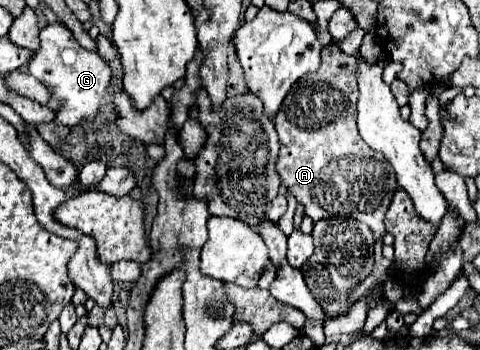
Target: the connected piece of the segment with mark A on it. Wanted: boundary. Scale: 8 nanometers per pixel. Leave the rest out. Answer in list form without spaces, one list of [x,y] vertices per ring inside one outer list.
[[[329,44],[323,48],[319,70],[295,82],[295,86],[289,90],[275,118],[275,128],[279,134],[277,172],[281,176],[283,186],[297,198],[299,204],[305,206],[305,214],[313,222],[321,218],[331,218],[331,216],[351,216],[359,222],[365,222],[371,228],[375,240],[383,240],[383,236],[387,234],[383,226],[383,218],[397,190],[395,172],[391,170],[391,164],[383,158],[383,154],[363,144],[355,124],[355,116],[357,116],[355,104],[357,104],[355,56],[345,54],[337,44]]]

